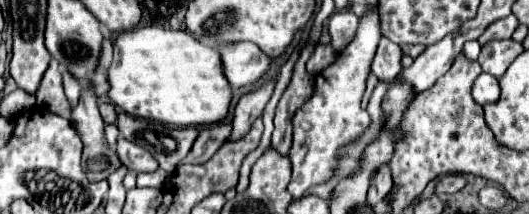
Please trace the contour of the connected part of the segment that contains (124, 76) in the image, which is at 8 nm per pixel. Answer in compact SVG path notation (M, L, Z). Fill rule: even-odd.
M137 27L121 31L109 67L109 99L125 113L177 127L211 125L227 117L231 89L221 71L219 53L187 31Z

